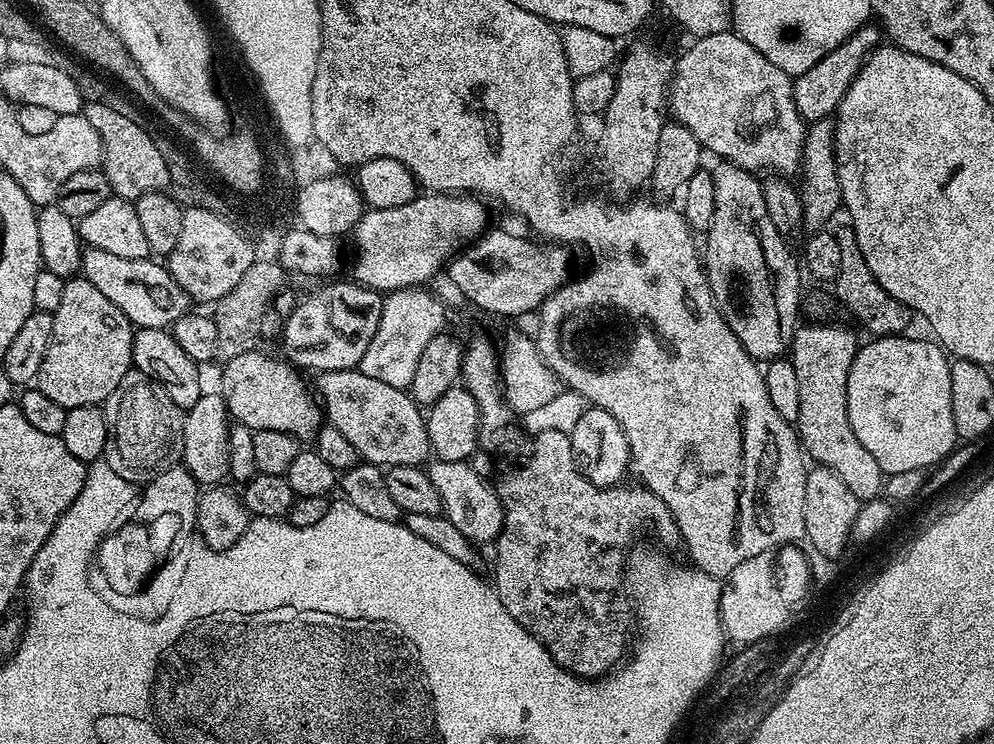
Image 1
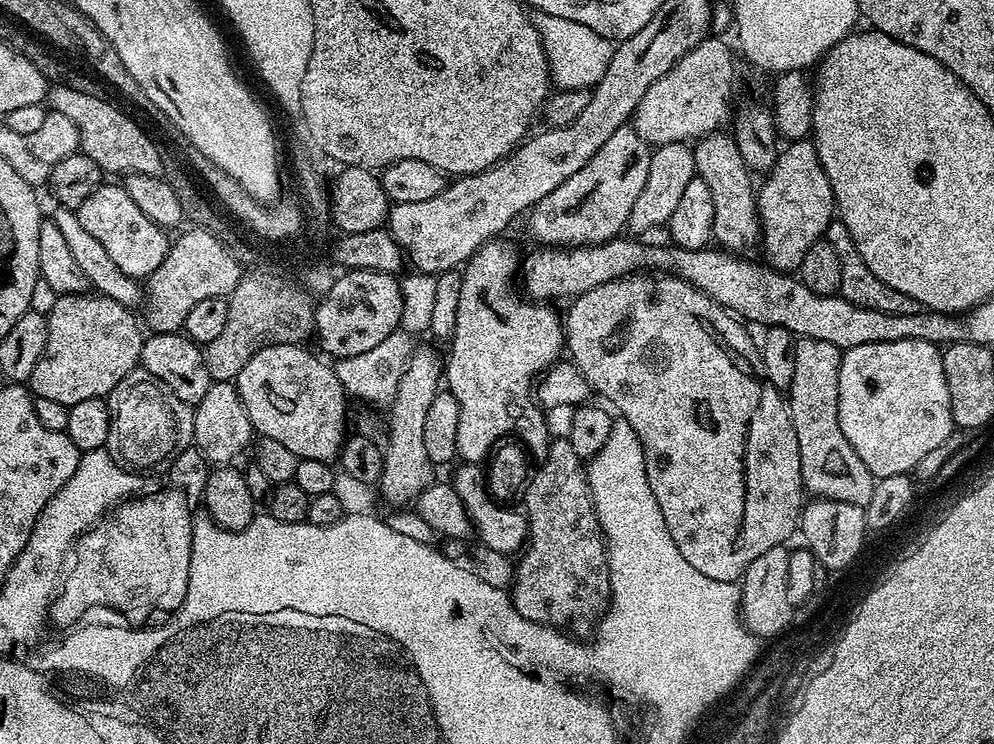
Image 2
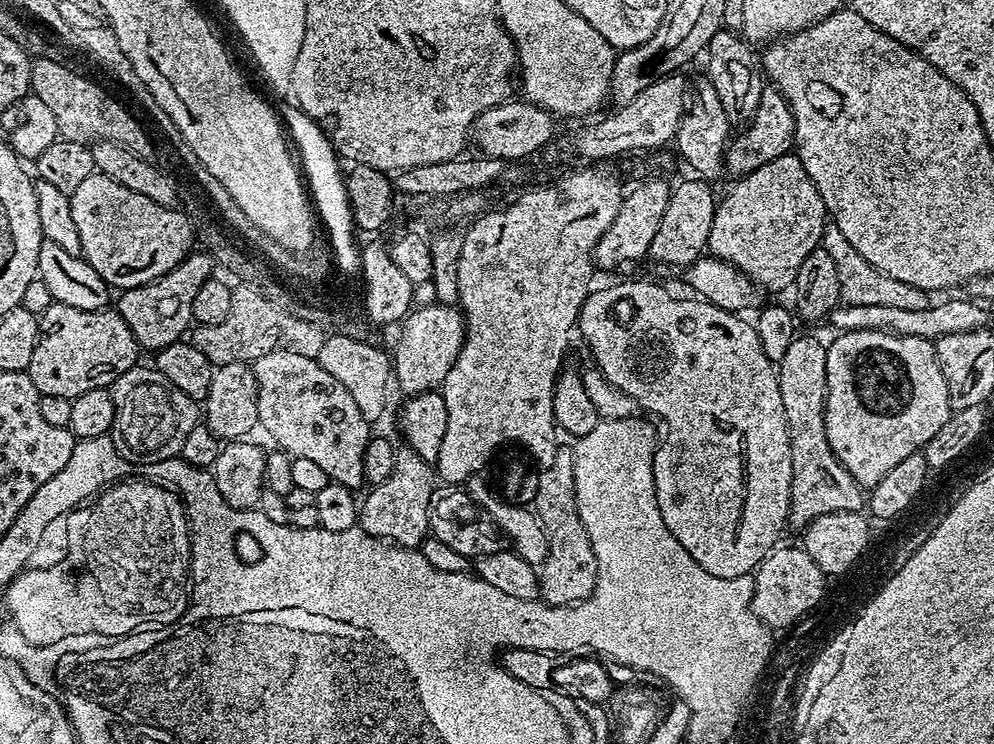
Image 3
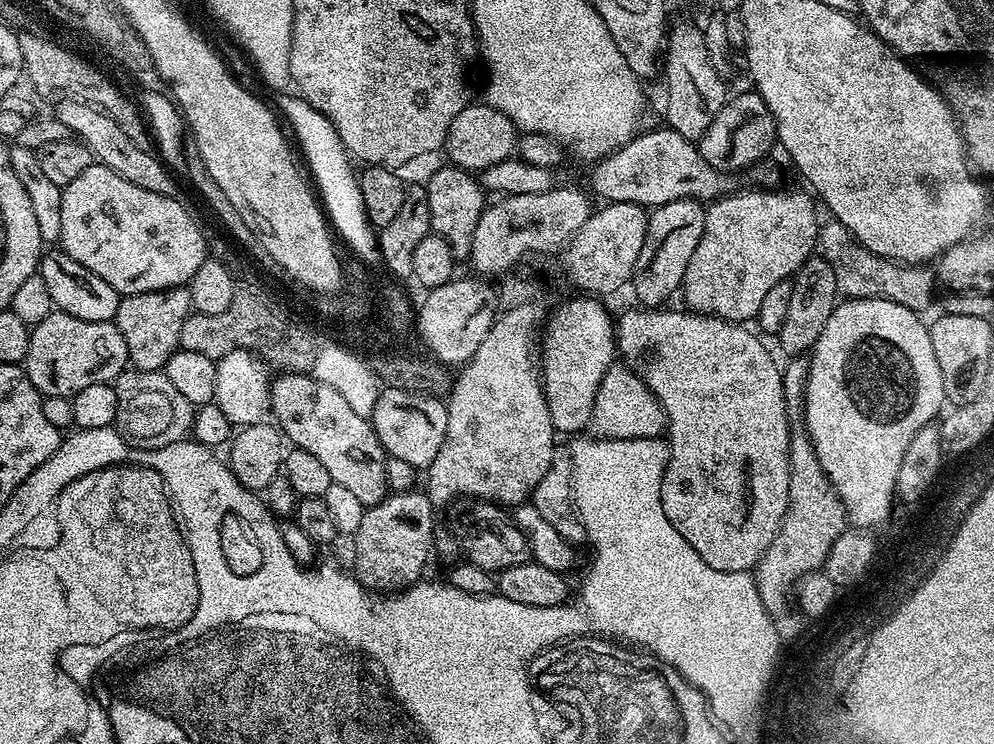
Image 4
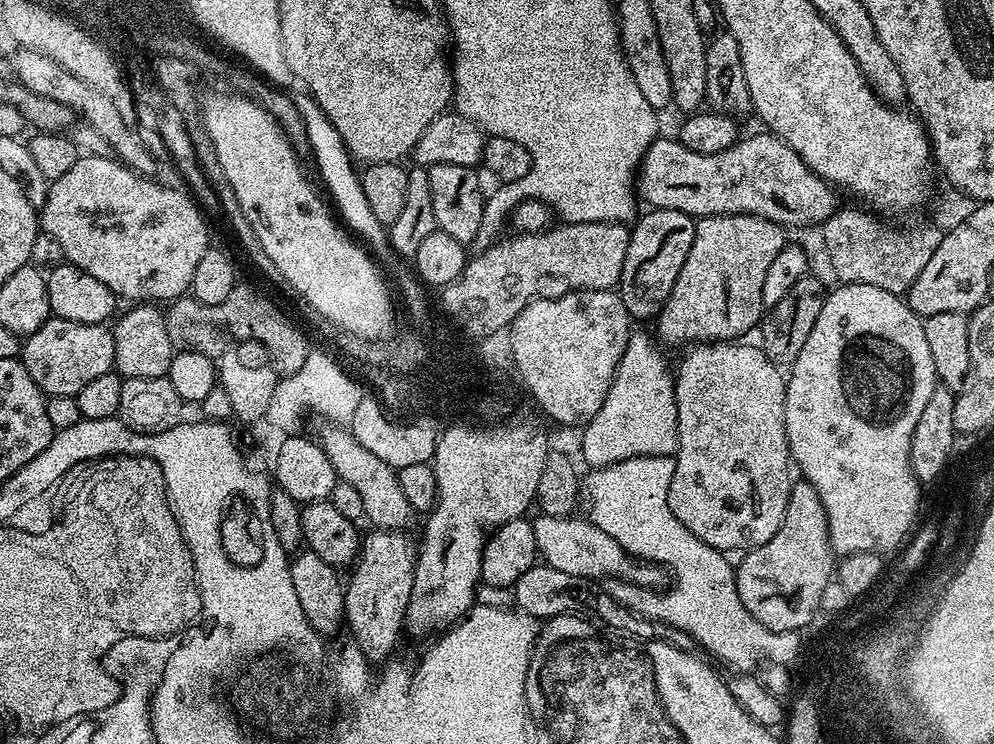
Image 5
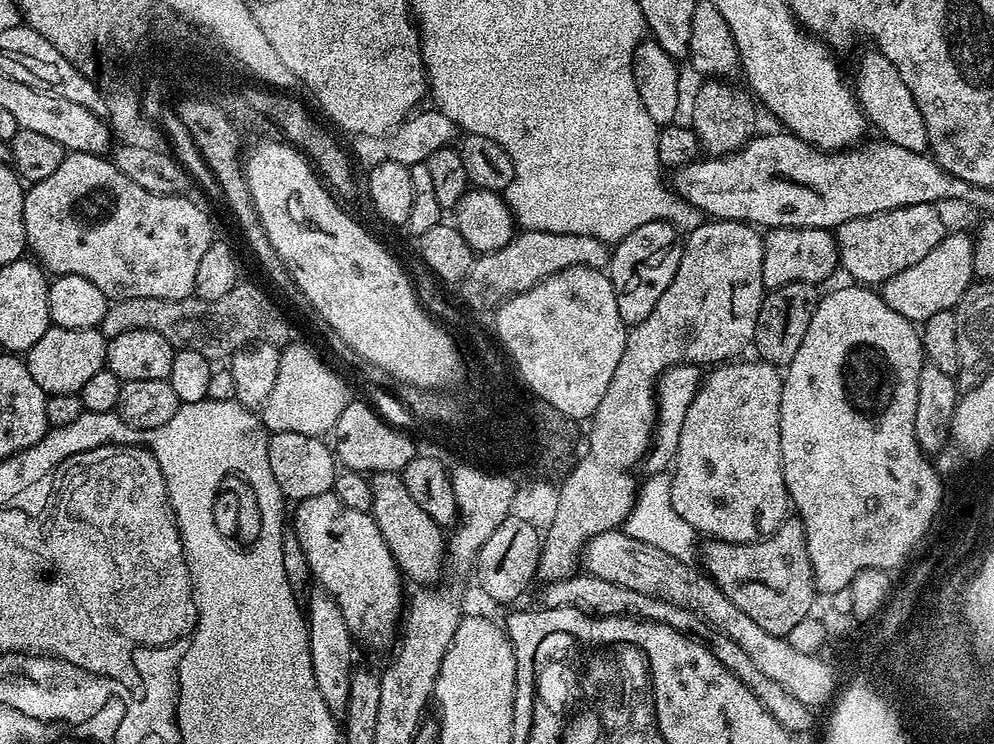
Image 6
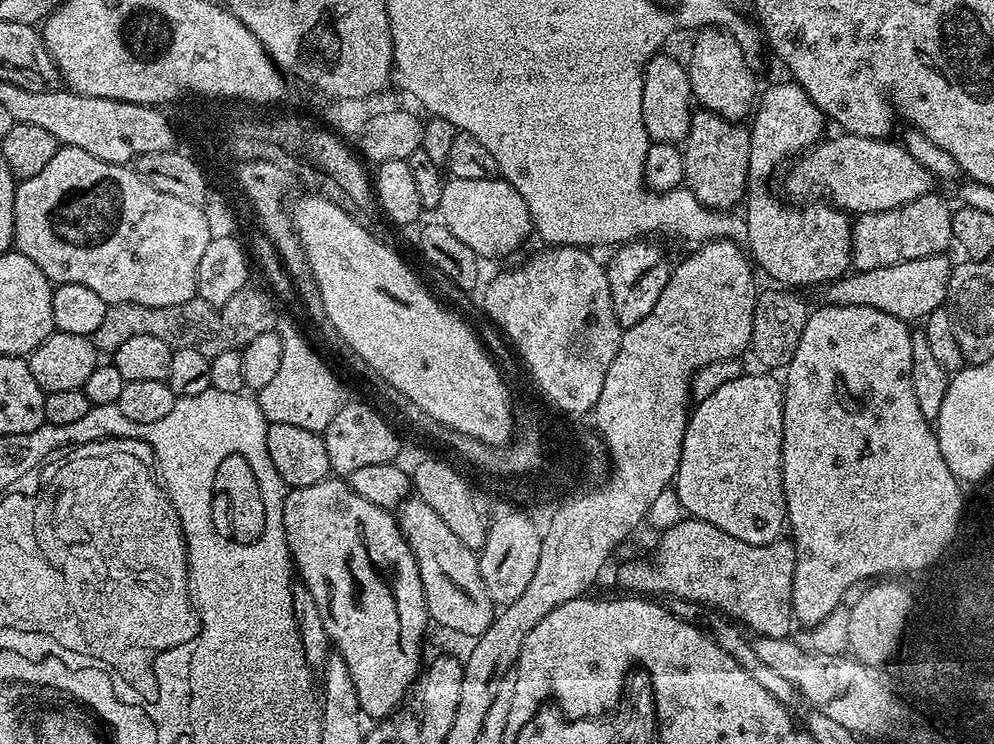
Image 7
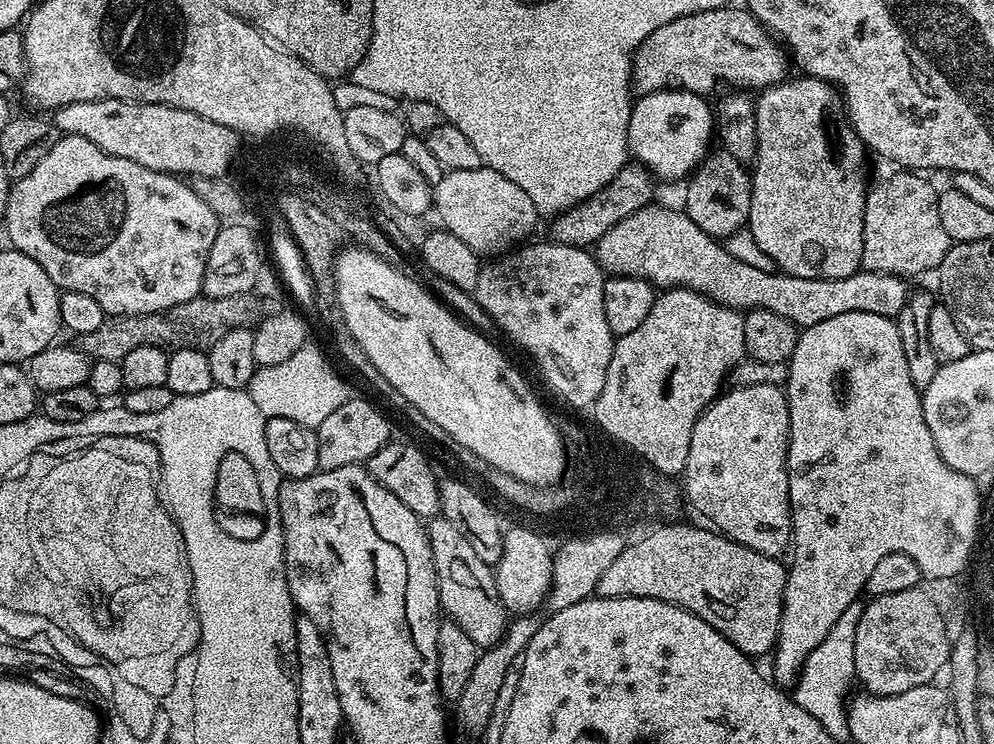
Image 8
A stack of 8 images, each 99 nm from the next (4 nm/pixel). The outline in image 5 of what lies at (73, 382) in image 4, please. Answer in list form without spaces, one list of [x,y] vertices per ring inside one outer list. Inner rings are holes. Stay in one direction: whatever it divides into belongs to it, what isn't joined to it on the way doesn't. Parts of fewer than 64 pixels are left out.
[[[52,316],[23,341],[19,359],[45,397],[58,394],[75,397],[82,386],[87,386],[89,382],[94,382],[94,378],[102,378],[102,374],[113,371],[112,330],[104,324],[70,322]]]

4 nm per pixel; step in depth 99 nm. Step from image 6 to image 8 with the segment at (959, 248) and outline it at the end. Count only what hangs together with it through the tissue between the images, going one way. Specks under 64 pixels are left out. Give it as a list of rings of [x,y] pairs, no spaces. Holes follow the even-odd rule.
[[[653,202],[642,210],[630,214],[630,218],[622,218],[618,226],[610,226],[610,230],[606,230],[606,234],[602,234],[602,238],[594,246],[594,255],[600,267],[608,276],[642,278],[660,290],[689,288],[701,292],[703,296],[709,296],[714,302],[725,304],[728,308],[774,310],[774,314],[790,318],[790,322],[794,322],[800,330],[818,326],[818,322],[826,322],[826,318],[835,318],[837,314],[861,312],[895,318],[909,302],[909,281],[903,276],[894,274],[861,270],[850,274],[850,278],[798,278],[779,270],[775,272],[757,270],[746,262],[738,262],[738,258],[734,258],[734,254],[730,254],[719,239],[704,233],[684,210],[677,208],[663,208],[659,202]]]

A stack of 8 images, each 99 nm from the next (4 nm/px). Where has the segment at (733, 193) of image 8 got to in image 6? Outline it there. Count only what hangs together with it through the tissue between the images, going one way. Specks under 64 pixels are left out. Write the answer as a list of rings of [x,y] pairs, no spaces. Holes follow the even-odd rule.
[[[720,78],[703,81],[690,112],[690,126],[695,130],[701,149],[708,156],[726,156],[740,151],[758,132],[757,105],[753,97],[745,89],[742,91],[726,82]]]

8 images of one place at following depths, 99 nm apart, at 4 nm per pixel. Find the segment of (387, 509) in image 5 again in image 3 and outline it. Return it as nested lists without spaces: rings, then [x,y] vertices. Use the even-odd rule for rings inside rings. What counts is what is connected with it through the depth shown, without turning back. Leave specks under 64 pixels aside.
[[[278,347],[270,354],[262,354],[262,358],[251,365],[251,370],[256,375],[259,427],[268,431],[269,438],[276,443],[273,445],[293,458],[314,458],[314,462],[326,470],[333,484],[353,490],[365,487],[362,460],[370,439],[370,421],[362,414],[362,410],[358,410],[358,402],[350,398],[350,390],[346,390],[346,386],[342,386],[334,374],[329,374],[317,357],[298,354],[291,348]]]

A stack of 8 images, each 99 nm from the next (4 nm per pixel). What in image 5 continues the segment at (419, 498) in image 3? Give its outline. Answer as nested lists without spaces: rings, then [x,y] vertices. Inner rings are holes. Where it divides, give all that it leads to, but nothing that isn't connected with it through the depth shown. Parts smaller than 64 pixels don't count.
[[[372,530],[369,536],[363,537],[358,553],[358,559],[351,569],[352,577],[347,577],[344,589],[344,618],[346,628],[352,631],[351,639],[357,648],[361,648],[369,661],[384,662],[389,659],[388,654],[396,644],[396,635],[400,628],[405,627],[406,606],[410,600],[410,586],[414,586],[414,570],[418,548],[404,537],[405,533],[400,530]]]

